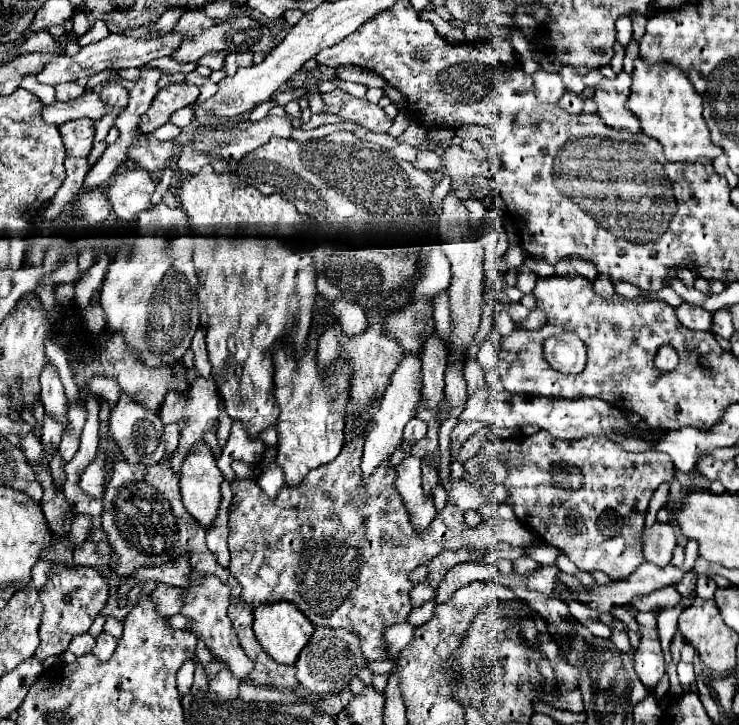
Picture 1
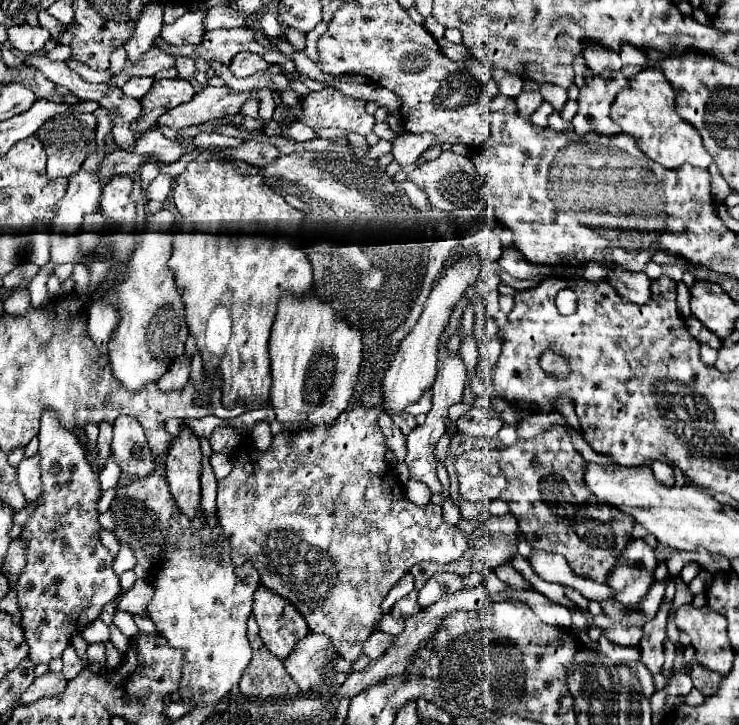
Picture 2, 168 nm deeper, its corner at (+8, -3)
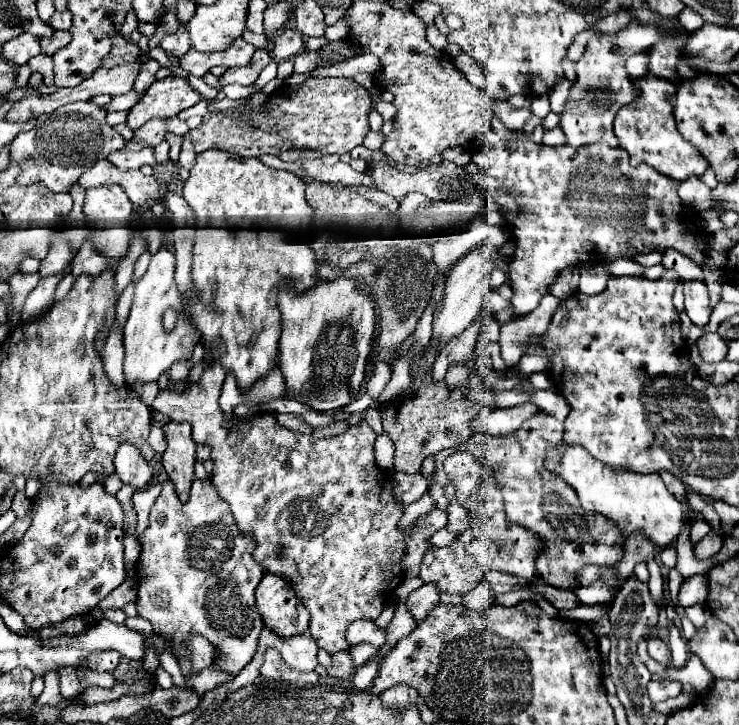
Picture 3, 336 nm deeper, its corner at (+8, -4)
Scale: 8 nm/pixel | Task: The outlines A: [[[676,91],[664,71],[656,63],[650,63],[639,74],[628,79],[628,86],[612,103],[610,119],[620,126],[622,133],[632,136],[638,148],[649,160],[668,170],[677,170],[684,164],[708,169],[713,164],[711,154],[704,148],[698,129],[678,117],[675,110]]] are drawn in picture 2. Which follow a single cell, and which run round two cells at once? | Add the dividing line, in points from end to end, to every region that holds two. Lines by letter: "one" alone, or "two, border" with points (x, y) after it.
A: one

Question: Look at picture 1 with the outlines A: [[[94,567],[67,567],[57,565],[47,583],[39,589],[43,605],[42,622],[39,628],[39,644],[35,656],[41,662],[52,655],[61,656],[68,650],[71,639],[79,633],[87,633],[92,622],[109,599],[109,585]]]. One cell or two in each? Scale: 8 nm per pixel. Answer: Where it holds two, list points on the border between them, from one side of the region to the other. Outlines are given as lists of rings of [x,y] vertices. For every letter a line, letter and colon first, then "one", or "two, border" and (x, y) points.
A: one

